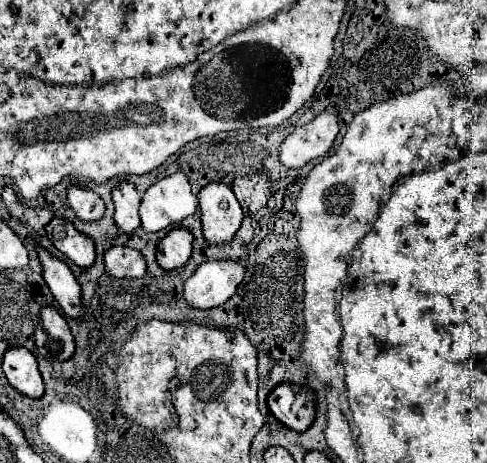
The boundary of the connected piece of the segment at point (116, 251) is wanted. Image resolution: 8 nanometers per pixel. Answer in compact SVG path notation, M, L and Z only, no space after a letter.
M113 246L105 252L105 270L113 278L143 278L145 258L141 252L125 246Z

